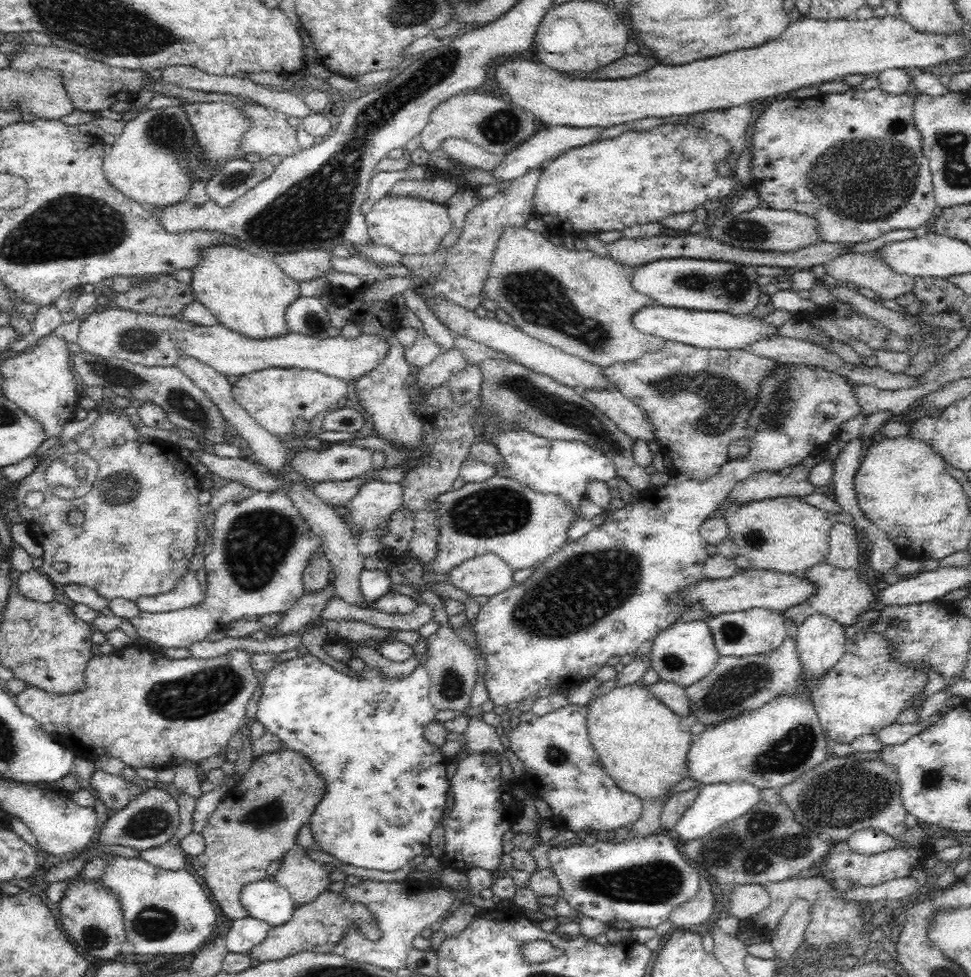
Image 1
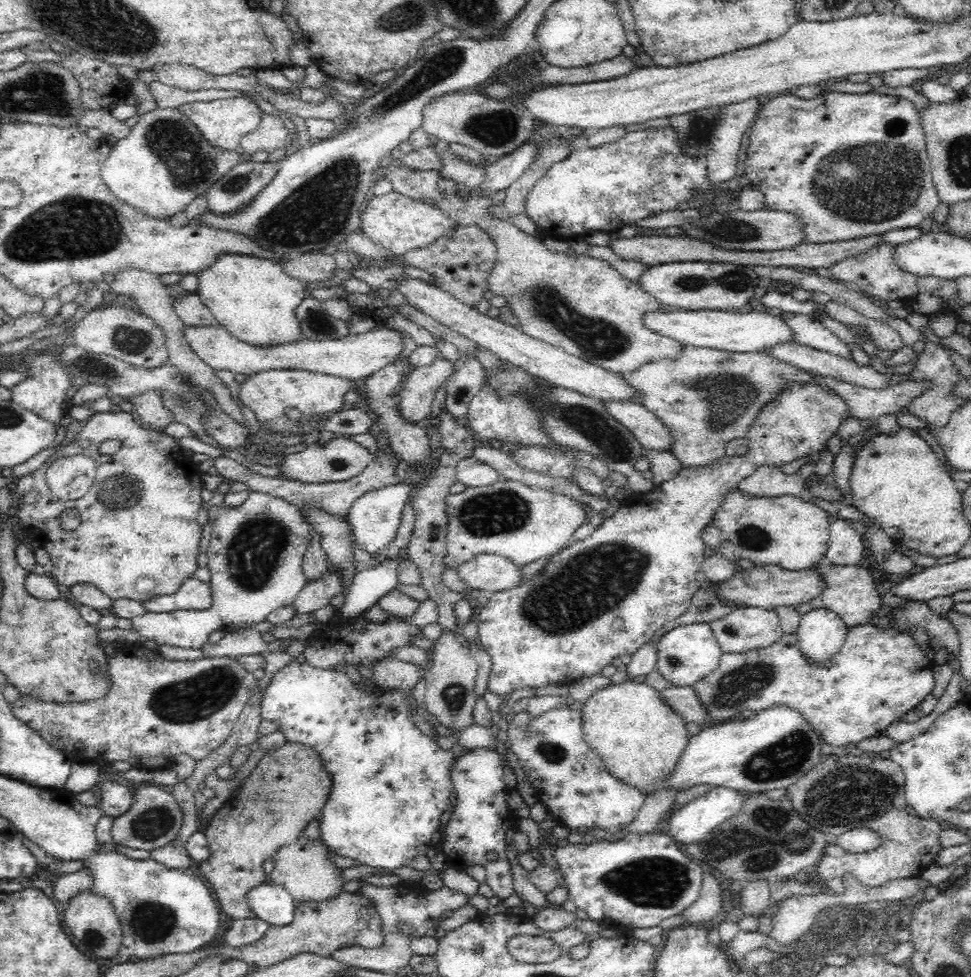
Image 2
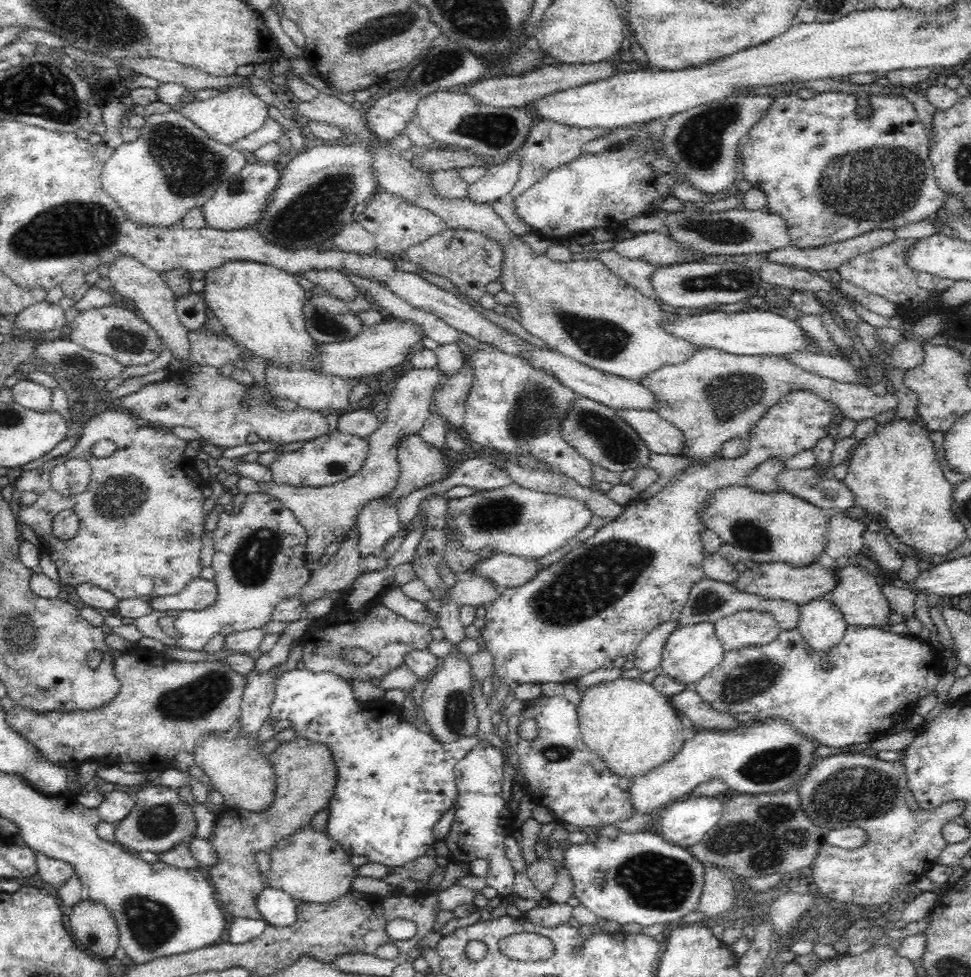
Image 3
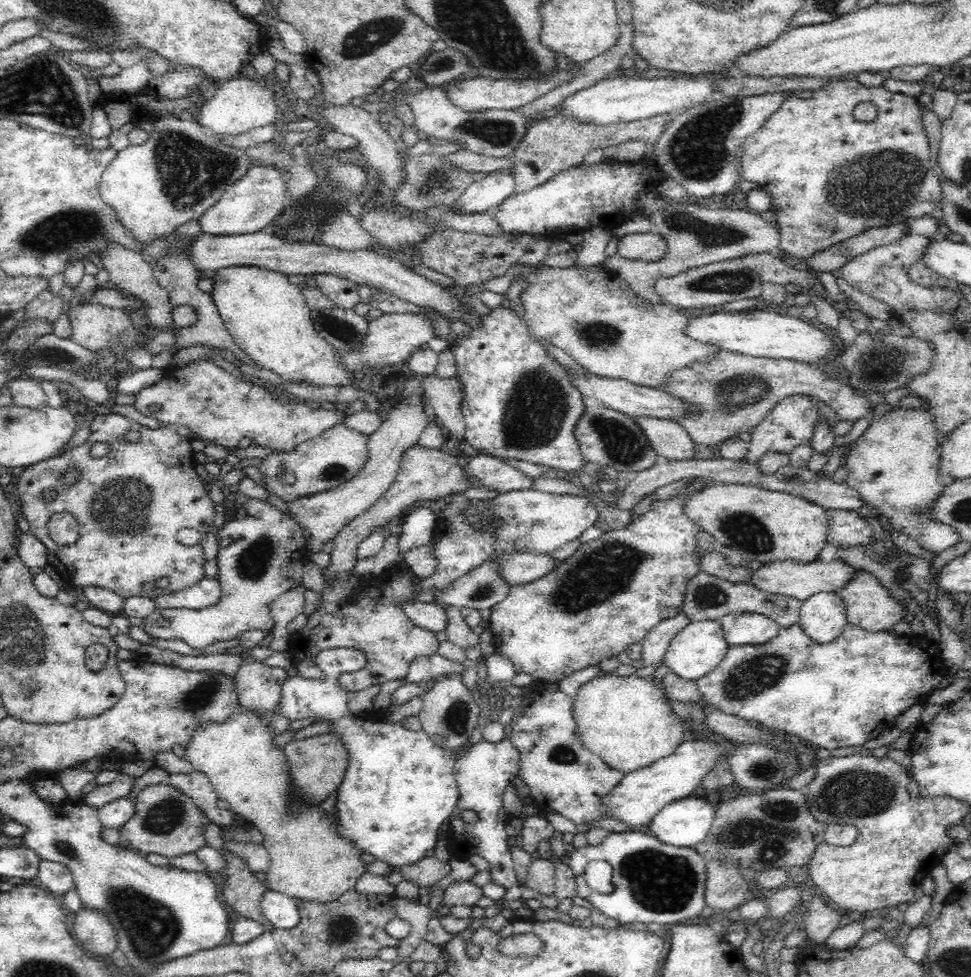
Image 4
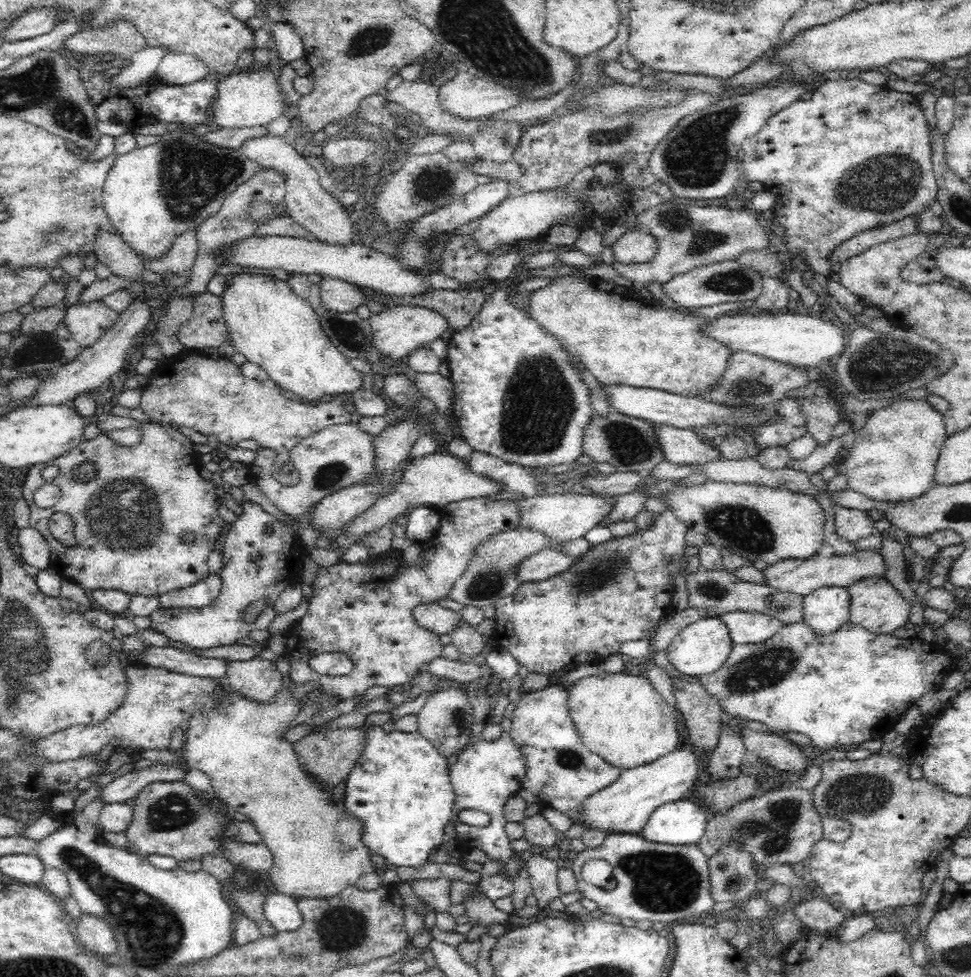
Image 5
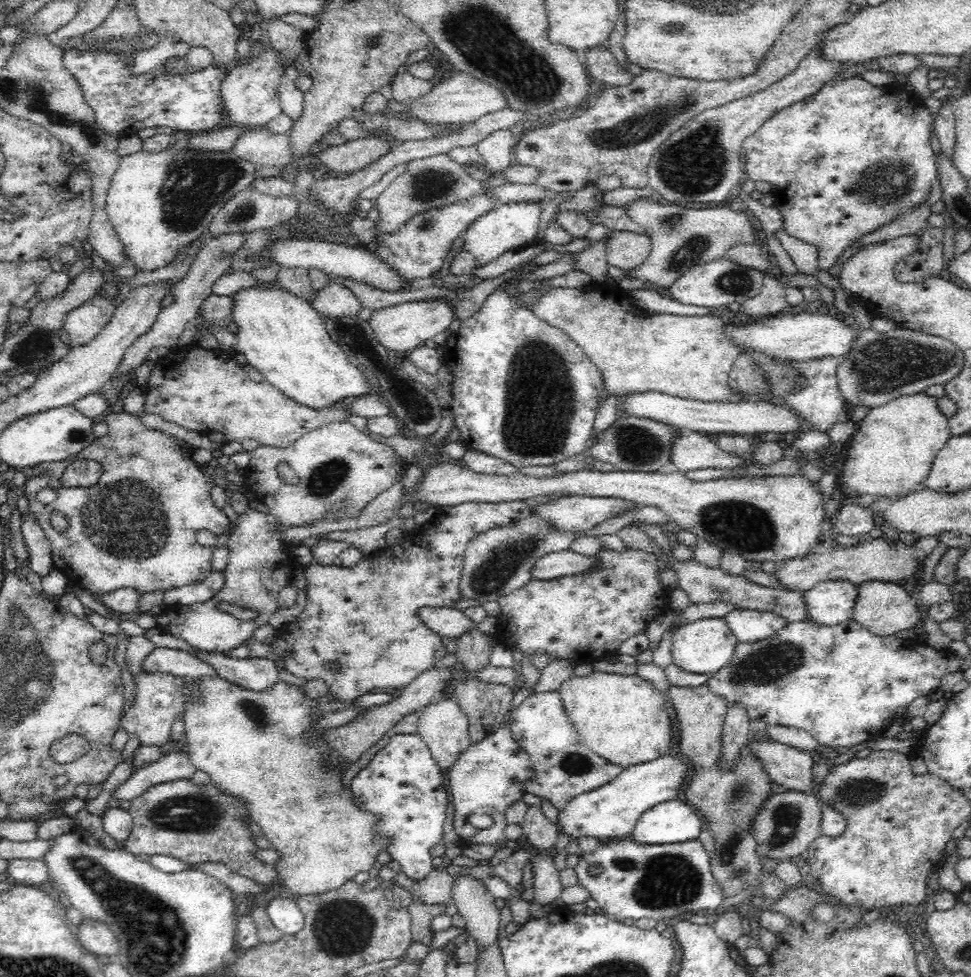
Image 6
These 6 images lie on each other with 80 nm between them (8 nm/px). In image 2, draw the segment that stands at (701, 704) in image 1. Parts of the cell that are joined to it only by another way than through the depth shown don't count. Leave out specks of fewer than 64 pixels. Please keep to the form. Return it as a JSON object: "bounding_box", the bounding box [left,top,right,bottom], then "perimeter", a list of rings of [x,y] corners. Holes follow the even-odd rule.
{"bounding_box":[691,624,934,747],"perimeter":[[[866,624],[849,627],[840,652],[826,664],[809,662],[801,654],[796,634],[783,633],[778,642],[765,649],[746,654],[723,653],[718,668],[691,687],[708,713],[709,725],[729,720],[742,710],[758,712],[781,704],[803,714],[824,743],[832,747],[847,746],[868,736],[880,736],[884,728],[900,721],[902,714],[920,704],[934,686],[932,667],[932,662],[910,635]]]}

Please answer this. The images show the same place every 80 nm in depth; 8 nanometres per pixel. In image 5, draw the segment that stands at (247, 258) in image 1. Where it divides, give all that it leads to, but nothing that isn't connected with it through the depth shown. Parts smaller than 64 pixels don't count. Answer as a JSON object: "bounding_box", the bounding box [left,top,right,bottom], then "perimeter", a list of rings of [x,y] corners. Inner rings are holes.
{"bounding_box":[216,272,362,400],"perimeter":[[[238,272],[227,274],[228,280],[227,285],[223,292],[216,298],[222,299],[222,313],[225,319],[225,327],[227,328],[228,338],[231,340],[234,349],[240,354],[244,354],[246,360],[253,362],[258,367],[264,369],[270,378],[278,386],[282,386],[284,390],[290,390],[306,400],[316,400],[324,394],[343,394],[344,392],[352,392],[360,388],[362,380],[360,374],[352,367],[347,357],[345,357],[338,349],[332,344],[332,341],[326,337],[324,331],[320,329],[320,324],[318,321],[318,312],[316,312],[303,298],[300,298],[298,294],[292,290],[291,286],[287,285],[287,282],[276,278],[272,275],[256,274],[252,272]]]}

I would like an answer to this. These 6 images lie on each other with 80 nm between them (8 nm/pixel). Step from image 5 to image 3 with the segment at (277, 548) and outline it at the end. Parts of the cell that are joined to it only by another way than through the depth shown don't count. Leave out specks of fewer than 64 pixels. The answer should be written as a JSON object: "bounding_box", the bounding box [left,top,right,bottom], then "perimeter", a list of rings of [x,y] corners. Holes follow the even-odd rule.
{"bounding_box":[133,492,310,650],"perimeter":[[[258,492],[247,494],[241,509],[237,513],[222,511],[218,513],[218,527],[213,531],[214,555],[212,556],[213,582],[217,587],[215,604],[199,611],[150,611],[150,614],[134,618],[133,624],[142,636],[155,638],[166,646],[177,646],[184,650],[203,650],[205,644],[214,634],[232,634],[243,630],[261,629],[270,622],[274,608],[282,600],[296,598],[301,589],[309,582],[310,572],[305,568],[305,547],[308,542],[308,532],[302,526],[293,510],[286,508],[272,495]],[[172,618],[174,630],[178,636],[170,636],[164,632],[160,620]]]}

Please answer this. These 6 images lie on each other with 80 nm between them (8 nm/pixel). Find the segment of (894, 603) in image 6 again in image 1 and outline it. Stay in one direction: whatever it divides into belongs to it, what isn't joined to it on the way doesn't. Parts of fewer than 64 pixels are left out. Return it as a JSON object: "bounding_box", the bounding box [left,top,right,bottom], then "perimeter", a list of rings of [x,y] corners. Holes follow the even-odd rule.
{"bounding_box":[780,563,875,628],"perimeter":[[[819,563],[799,573],[809,584],[814,584],[815,594],[811,595],[804,603],[790,606],[786,610],[780,611],[780,615],[785,621],[790,619],[796,628],[801,627],[803,622],[815,614],[822,614],[841,625],[854,624],[856,616],[864,609],[872,608],[875,602],[873,593],[868,588],[867,582],[861,582],[855,568],[838,569],[827,563]]]}

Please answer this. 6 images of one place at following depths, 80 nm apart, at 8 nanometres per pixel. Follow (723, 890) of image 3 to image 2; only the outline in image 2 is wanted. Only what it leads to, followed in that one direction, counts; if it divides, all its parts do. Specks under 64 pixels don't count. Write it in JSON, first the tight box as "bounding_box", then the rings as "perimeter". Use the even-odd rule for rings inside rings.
{"bounding_box":[678,870,722,926],"perimeter":[[[704,870],[698,898],[678,915],[684,919],[685,925],[696,926],[699,922],[712,920],[720,911],[720,906],[722,906],[722,888],[716,876]]]}

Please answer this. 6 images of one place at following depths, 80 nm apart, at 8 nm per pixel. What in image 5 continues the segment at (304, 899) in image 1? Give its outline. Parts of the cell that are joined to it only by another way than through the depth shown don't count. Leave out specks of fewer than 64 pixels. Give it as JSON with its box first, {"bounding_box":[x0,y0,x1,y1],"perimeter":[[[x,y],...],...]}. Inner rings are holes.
{"bounding_box":[181,688,375,899],"perimeter":[[[282,688],[273,698],[273,701],[269,703],[262,704],[236,693],[236,691],[231,691],[231,697],[229,701],[224,701],[217,706],[217,711],[214,709],[211,713],[196,713],[190,717],[189,727],[187,728],[184,738],[186,739],[186,744],[181,753],[182,758],[185,760],[187,766],[190,770],[201,770],[205,772],[206,775],[210,777],[211,785],[214,787],[214,792],[218,802],[225,803],[228,805],[230,810],[238,811],[240,814],[246,816],[248,820],[256,827],[258,834],[262,837],[262,843],[268,847],[268,850],[272,853],[273,863],[268,871],[268,878],[270,882],[274,885],[276,892],[287,894],[295,899],[297,898],[315,898],[315,899],[325,899],[336,896],[340,894],[345,888],[355,886],[358,879],[370,872],[375,872],[374,864],[370,861],[371,852],[368,847],[362,843],[362,825],[358,819],[354,819],[348,811],[346,811],[342,802],[340,804],[334,804],[331,802],[331,795],[328,791],[322,789],[322,785],[318,785],[312,777],[306,775],[306,771],[298,765],[298,759],[296,759],[296,753],[292,749],[292,743],[286,741],[282,736],[286,734],[288,730],[288,722],[298,714],[300,710],[300,705],[296,705],[294,697],[290,695],[290,691]]]}

